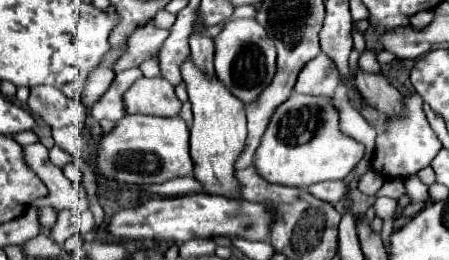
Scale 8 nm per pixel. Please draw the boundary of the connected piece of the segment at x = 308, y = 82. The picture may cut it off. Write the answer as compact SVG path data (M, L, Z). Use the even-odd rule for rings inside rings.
M318 55L312 61L308 61L304 65L304 69L298 75L296 93L302 95L332 95L336 91L336 87L340 85L338 79L338 71L334 71L334 63L330 63L330 59L326 59L326 55Z

